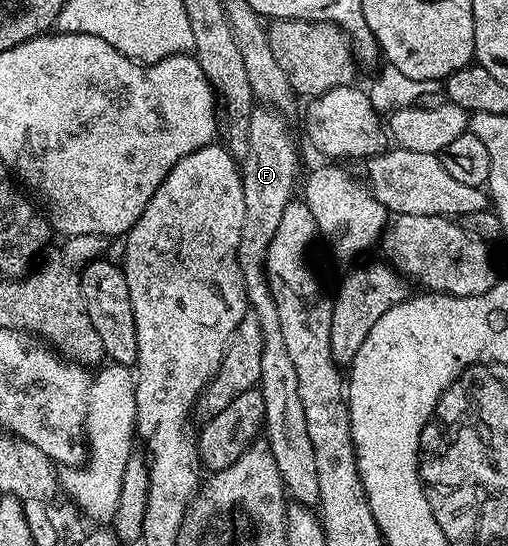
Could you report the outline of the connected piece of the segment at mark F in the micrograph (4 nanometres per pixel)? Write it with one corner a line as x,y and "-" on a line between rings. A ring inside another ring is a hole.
254,108
248,124
248,154
241,159
242,187
244,188
244,232
240,232
240,248
238,259
242,265
246,301
249,309
260,320
260,328
264,332
264,353
260,363
260,380
258,386
264,396
264,440
270,445
272,456
276,460
276,468
282,477
287,495
295,503
307,508
319,505
320,483
316,480
316,452
312,450
312,439
308,436
308,424
304,420
304,404
300,404
300,384
296,377
296,368
288,353
288,344
284,340
284,331
280,328
280,312
276,310
276,300
272,296
272,288
266,279
266,253
268,244
272,244
272,236
276,236
276,227
280,224
280,216
284,216
284,208
295,197
294,181
298,178
298,150
294,147
294,138
286,127
287,119
273,108

